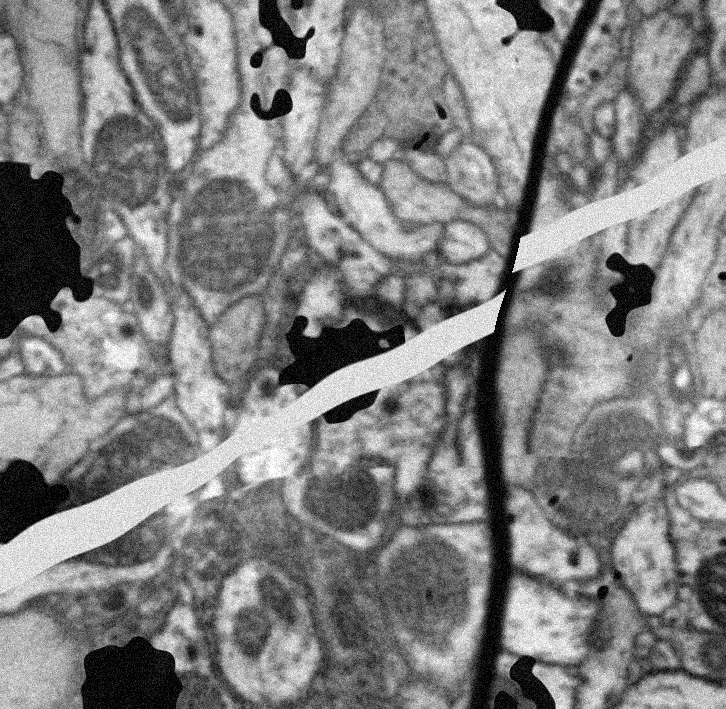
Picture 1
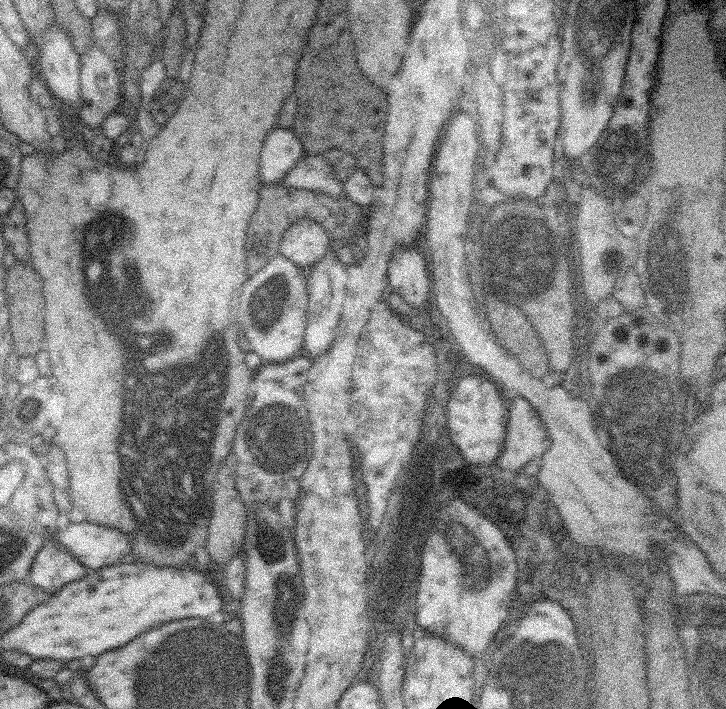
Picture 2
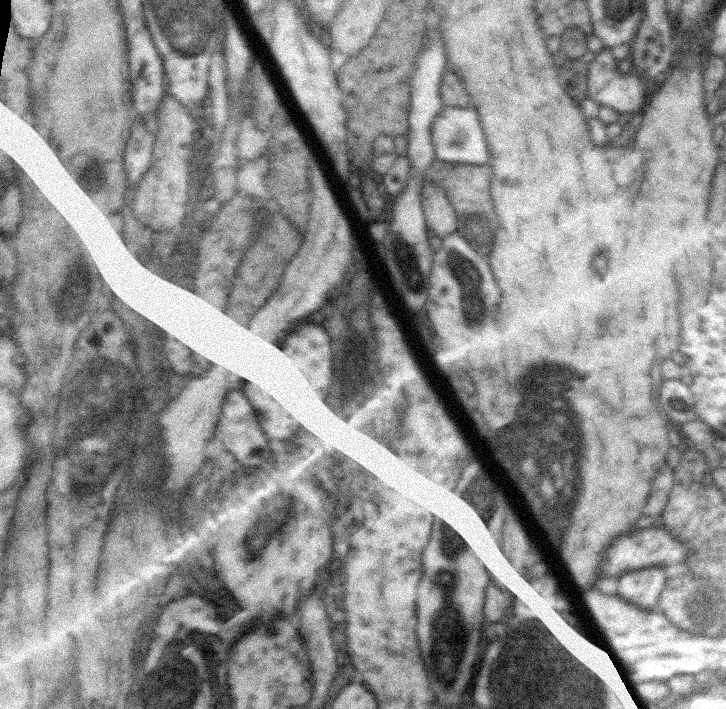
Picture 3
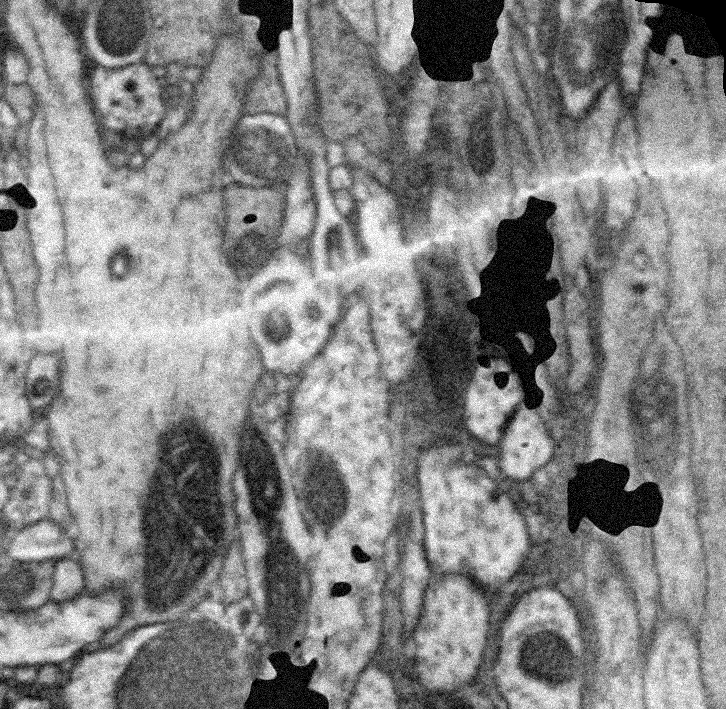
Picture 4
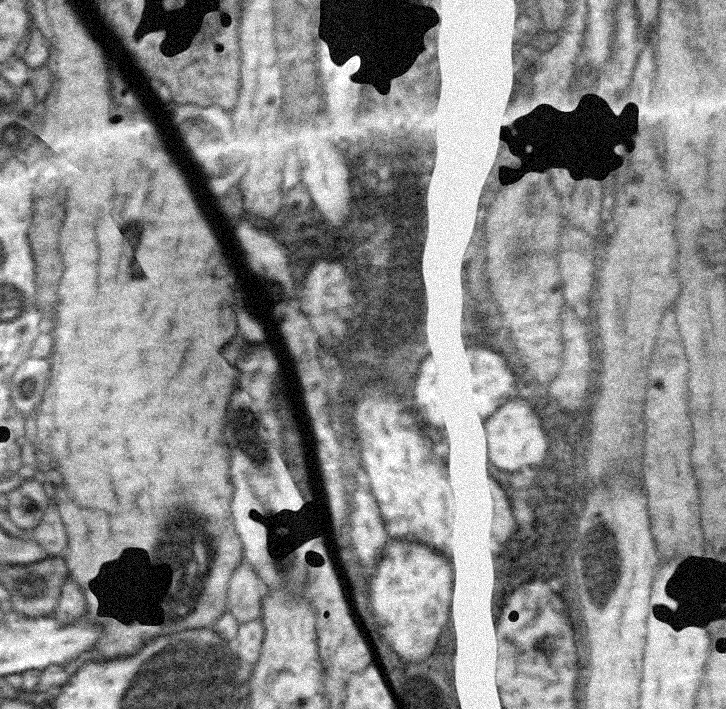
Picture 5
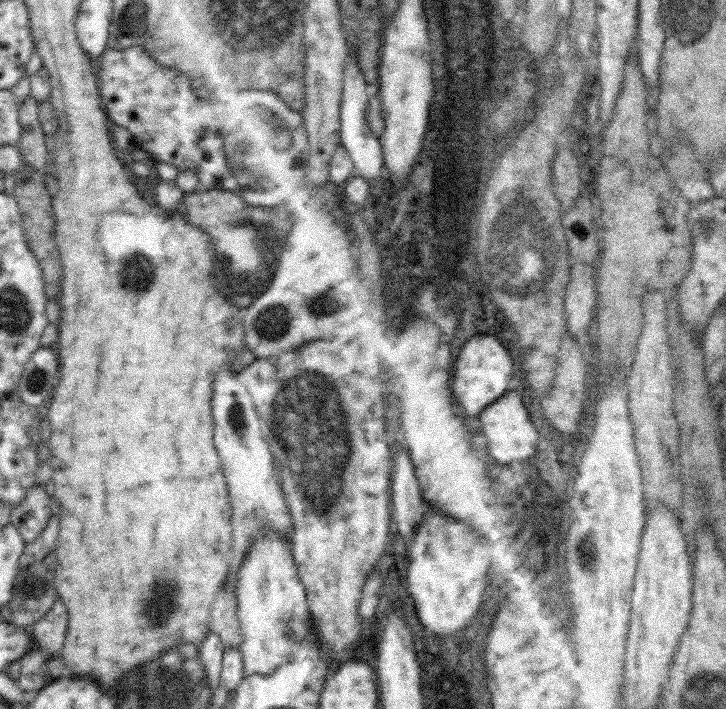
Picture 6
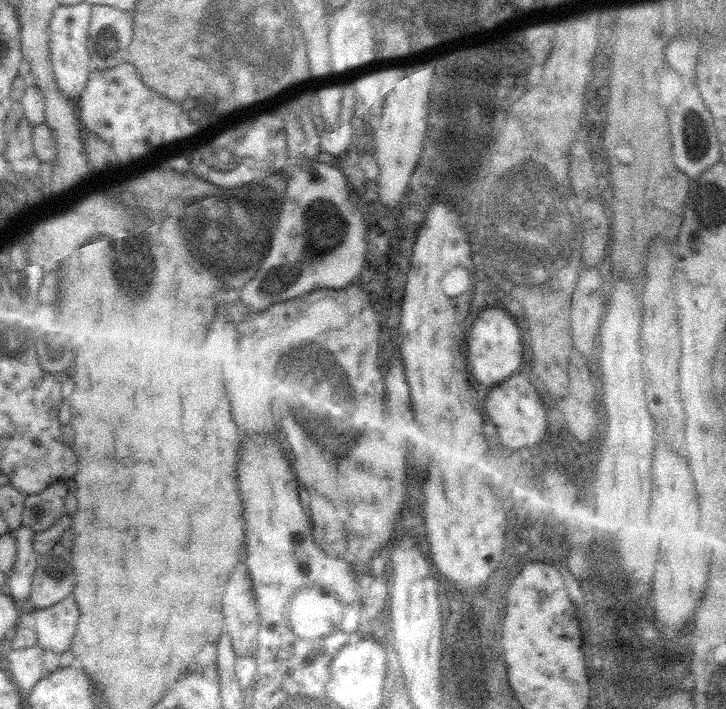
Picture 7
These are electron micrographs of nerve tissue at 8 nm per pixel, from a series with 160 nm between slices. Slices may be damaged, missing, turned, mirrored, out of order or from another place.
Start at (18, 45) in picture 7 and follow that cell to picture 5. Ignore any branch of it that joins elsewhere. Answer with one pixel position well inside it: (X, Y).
(5, 24)

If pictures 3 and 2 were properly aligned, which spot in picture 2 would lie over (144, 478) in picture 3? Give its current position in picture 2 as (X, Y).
(602, 488)

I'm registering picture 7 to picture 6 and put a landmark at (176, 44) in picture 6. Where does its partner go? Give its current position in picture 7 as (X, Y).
(155, 63)

